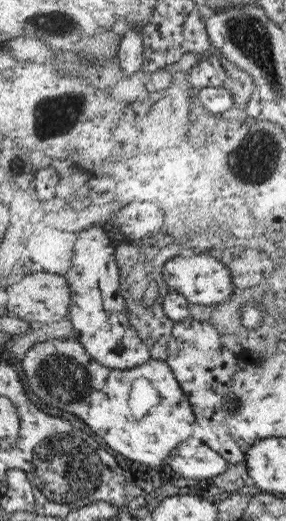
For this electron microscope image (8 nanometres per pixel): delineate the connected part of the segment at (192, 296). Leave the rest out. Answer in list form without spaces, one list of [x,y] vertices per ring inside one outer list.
[[[195,254],[195,256],[173,256],[167,260],[163,266],[163,279],[167,289],[173,289],[185,296],[189,302],[193,304],[203,304],[203,306],[211,306],[211,304],[221,304],[225,300],[231,298],[233,294],[233,279],[231,279],[231,271],[229,267],[219,258],[213,258],[209,254]]]

